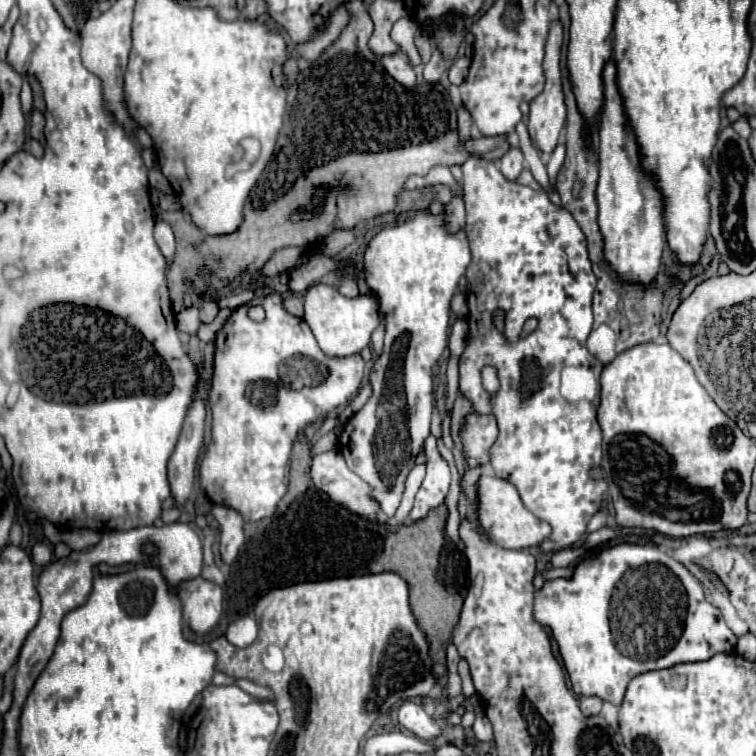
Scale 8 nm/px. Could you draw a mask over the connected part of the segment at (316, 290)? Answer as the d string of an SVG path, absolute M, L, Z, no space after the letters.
M318 283L304 295L304 321L328 357L348 357L370 345L370 335L380 325L380 315L374 297L360 295L358 299L346 299L334 287Z

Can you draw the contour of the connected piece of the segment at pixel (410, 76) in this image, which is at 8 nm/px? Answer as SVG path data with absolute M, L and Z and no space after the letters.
M394 53L394 55L386 55L380 59L384 69L404 87L416 87L416 73L414 67L410 65L408 57L404 53Z

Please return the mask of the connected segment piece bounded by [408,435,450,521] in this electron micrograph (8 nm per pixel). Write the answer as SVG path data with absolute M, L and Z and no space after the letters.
M432 435L424 441L424 453L426 453L426 477L414 499L414 507L408 515L408 521L418 521L426 517L430 509L444 503L444 497L450 487L448 463L436 449L436 439Z

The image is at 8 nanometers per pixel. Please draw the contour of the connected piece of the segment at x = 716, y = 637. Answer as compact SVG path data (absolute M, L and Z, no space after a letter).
M622 543L616 547L604 549L594 557L580 561L570 579L546 581L544 587L536 593L534 617L542 625L550 625L554 639L558 641L564 667L570 675L572 691L580 697L596 695L602 701L610 701L614 705L622 703L628 683L640 673L666 669L678 663L706 661L716 653L736 649L736 635L728 629L720 611L704 599L704 591L698 585L698 581L690 575L690 571L678 561L674 561L670 555L648 545Z

